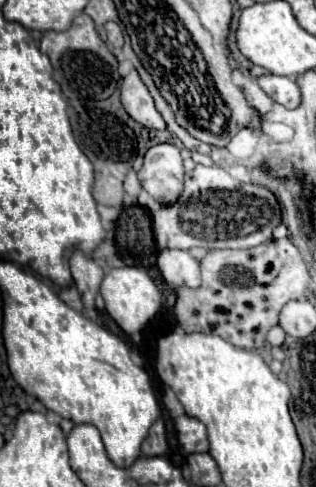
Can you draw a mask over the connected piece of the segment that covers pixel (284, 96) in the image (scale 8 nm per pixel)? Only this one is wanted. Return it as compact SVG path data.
M262 75L262 77L258 77L258 85L276 103L280 103L288 109L294 109L300 105L300 89L294 83L294 79L278 77L278 75Z

